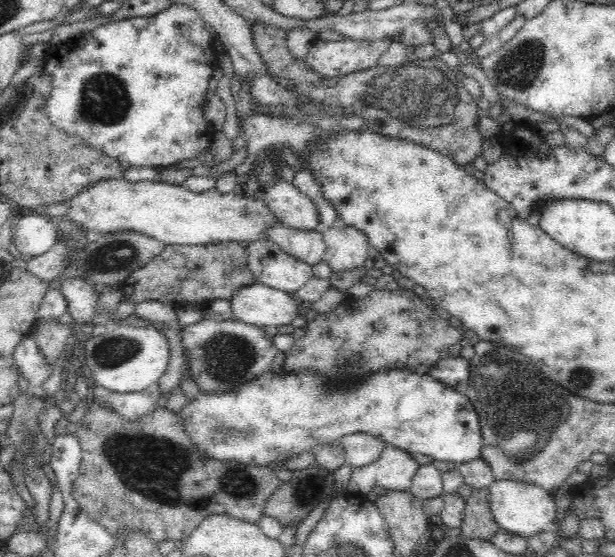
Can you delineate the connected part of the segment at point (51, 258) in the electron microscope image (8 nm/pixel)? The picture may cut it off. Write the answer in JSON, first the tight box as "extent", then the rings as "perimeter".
{"extent":[25,241,67,283],"perimeter":[[[57,241],[45,254],[25,259],[25,269],[48,283],[59,276],[67,262],[65,242]]]}

